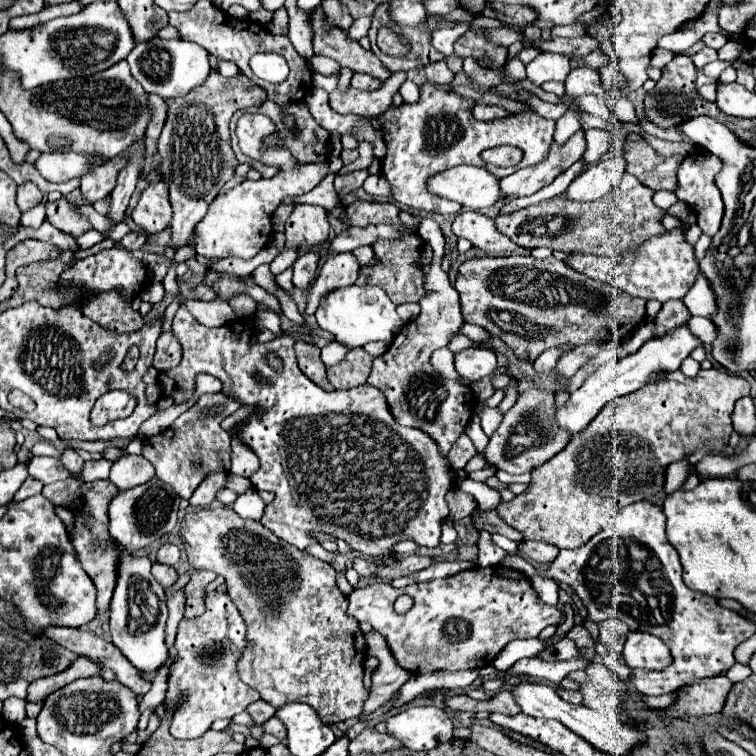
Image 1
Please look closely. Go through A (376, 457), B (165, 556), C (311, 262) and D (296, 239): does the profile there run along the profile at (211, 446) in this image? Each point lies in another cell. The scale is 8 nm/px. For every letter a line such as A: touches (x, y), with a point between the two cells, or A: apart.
A: touches (232, 397)
B: apart
C: apart
D: apart

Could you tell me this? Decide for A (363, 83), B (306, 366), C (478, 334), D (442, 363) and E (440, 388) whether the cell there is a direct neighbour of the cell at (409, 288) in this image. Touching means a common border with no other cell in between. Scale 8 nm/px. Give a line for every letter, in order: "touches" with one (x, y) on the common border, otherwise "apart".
A: apart
B: apart
C: apart
D: apart
E: touches (423, 289)

